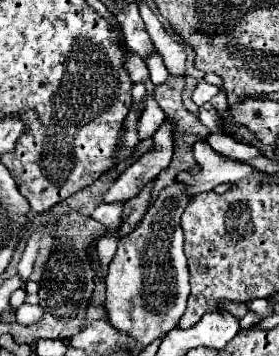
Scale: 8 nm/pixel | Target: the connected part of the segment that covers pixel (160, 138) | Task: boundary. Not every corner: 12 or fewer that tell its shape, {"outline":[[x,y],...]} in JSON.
{"outline":[[175,121],[151,137],[153,147],[109,187],[105,201],[127,201],[175,153]]}

